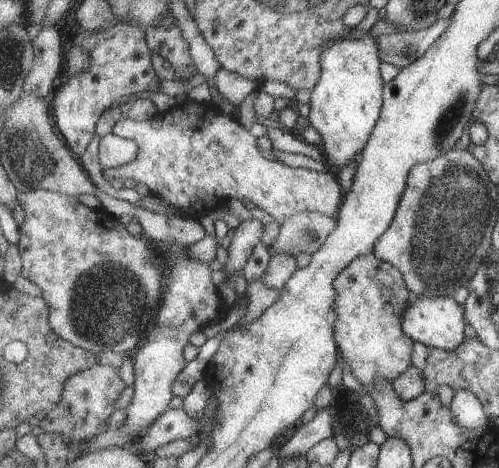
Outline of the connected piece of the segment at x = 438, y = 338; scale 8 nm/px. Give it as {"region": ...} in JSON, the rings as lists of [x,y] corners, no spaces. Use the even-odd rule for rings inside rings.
{"region":[[[413,296],[411,306],[404,315],[403,329],[416,342],[424,343],[428,347],[456,351],[460,343],[466,341],[467,316],[464,315],[463,305],[453,297],[417,297]]]}

